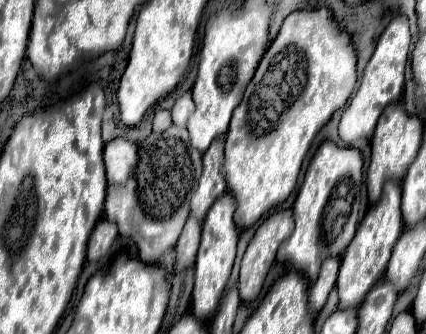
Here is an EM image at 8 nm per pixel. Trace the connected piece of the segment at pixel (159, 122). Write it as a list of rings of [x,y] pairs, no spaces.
[[[161,109],[161,111],[155,113],[155,119],[153,119],[153,131],[155,131],[155,133],[165,131],[165,129],[171,127],[171,123],[173,123],[173,121],[171,121],[171,111]]]

